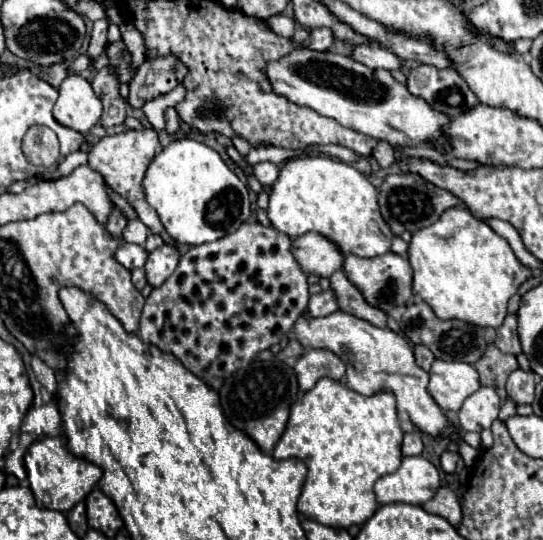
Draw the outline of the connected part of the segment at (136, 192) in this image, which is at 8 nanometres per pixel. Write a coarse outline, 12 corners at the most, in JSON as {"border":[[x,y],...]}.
{"border":[[153,128],[101,138],[89,166],[161,234],[141,180],[159,148]]}

